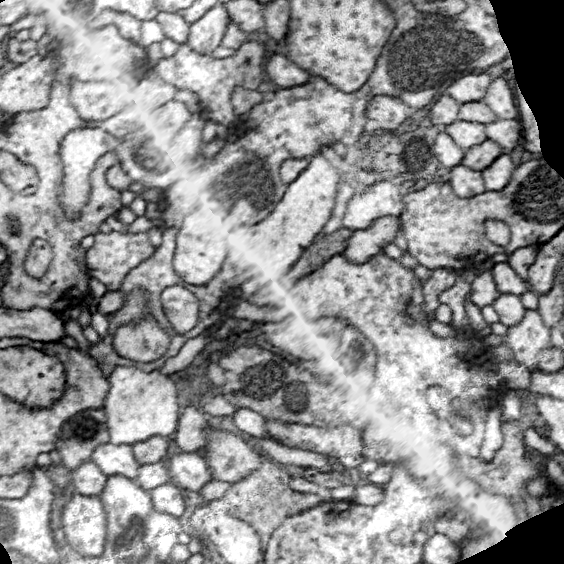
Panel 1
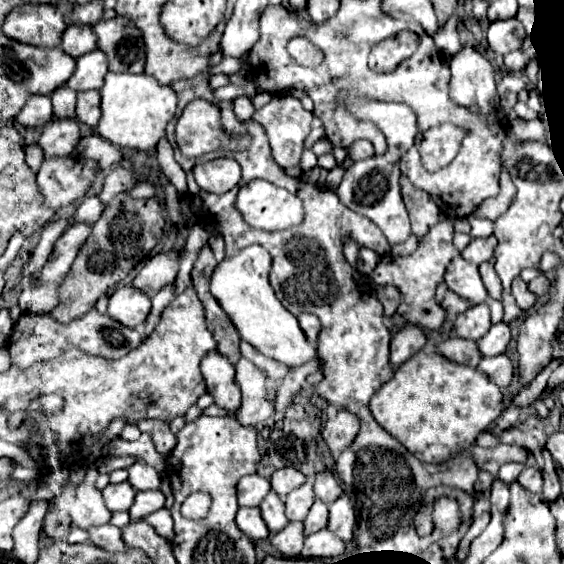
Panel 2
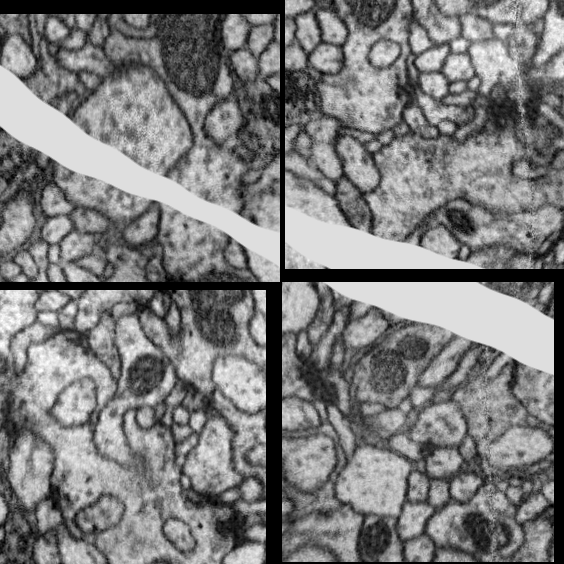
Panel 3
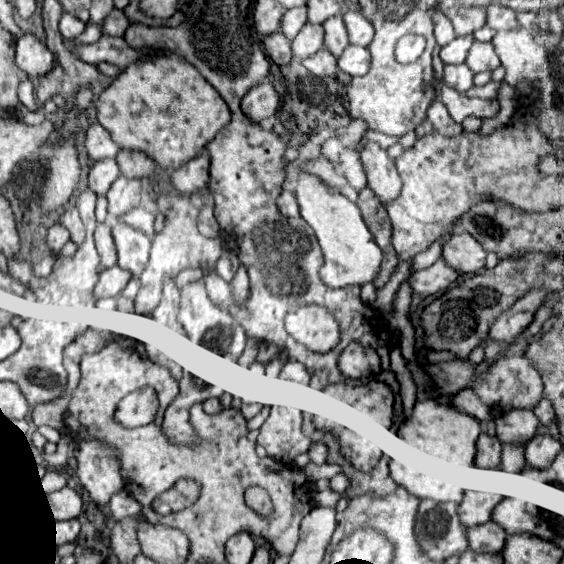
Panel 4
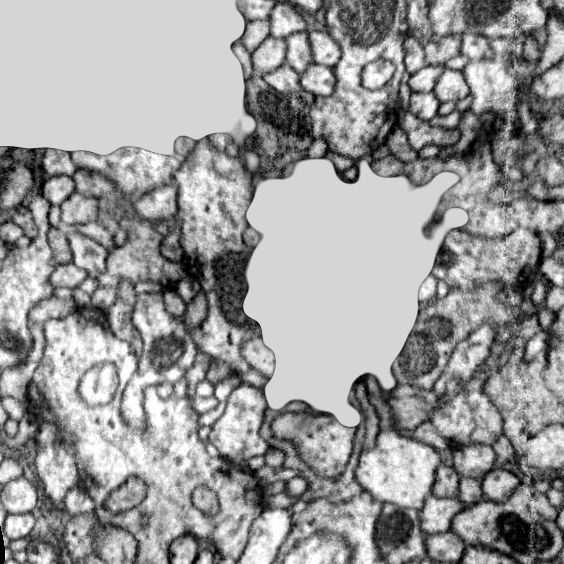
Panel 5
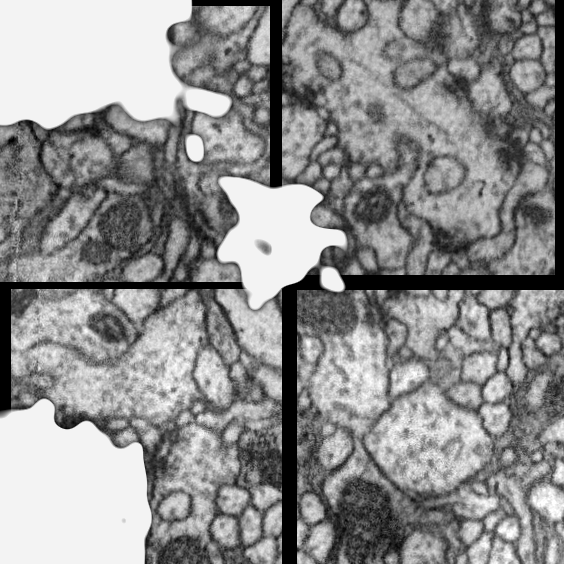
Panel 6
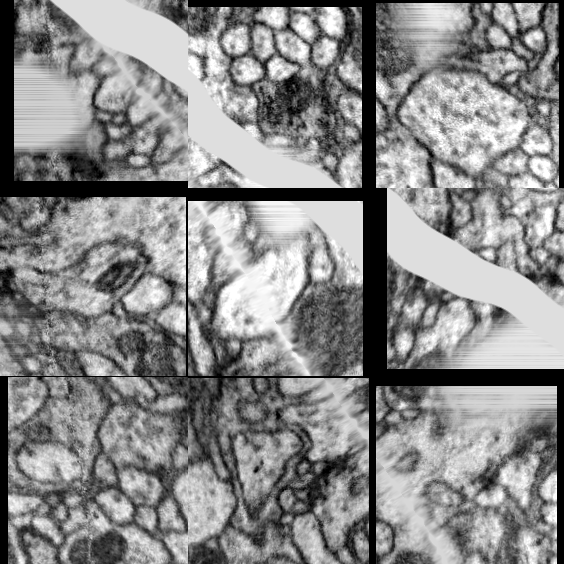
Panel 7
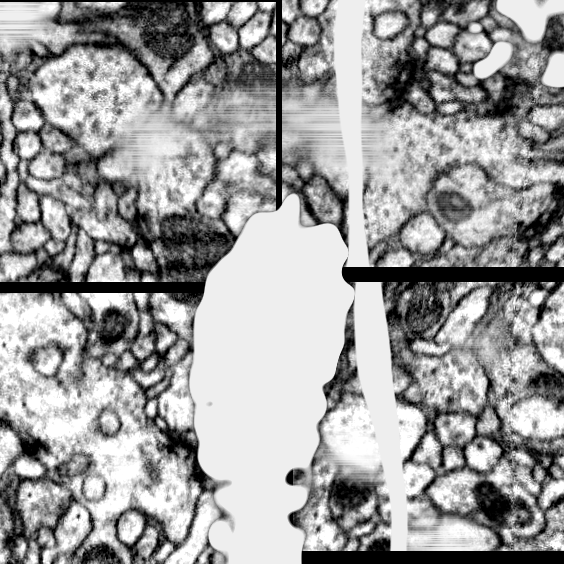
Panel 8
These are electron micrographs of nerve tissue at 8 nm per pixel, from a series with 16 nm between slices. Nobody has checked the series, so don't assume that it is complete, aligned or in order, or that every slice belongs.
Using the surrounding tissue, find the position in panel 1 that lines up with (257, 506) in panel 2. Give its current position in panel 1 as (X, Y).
(480, 171)

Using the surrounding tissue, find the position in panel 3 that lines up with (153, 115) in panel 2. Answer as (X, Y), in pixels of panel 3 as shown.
(358, 475)

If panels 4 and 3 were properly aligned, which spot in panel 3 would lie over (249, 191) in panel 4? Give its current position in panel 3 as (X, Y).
(197, 241)

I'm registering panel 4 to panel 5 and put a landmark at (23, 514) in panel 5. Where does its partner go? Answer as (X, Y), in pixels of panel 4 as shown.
(68, 520)

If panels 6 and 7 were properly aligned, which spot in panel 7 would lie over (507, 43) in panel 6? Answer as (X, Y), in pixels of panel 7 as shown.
(535, 519)

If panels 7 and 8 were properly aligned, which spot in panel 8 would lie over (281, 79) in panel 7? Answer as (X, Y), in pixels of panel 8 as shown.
(268, 61)

